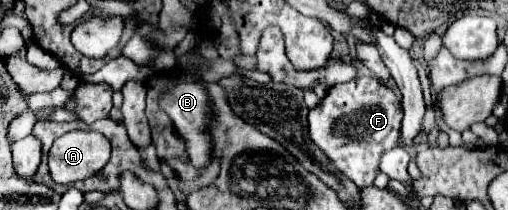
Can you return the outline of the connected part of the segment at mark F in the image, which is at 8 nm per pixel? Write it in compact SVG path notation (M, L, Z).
M356 76L350 82L328 88L326 98L308 114L308 130L314 144L318 144L320 150L324 150L330 156L334 166L342 174L346 174L358 188L372 186L374 178L380 172L382 154L400 144L400 126L402 126L402 104L398 96L382 80L372 76Z

